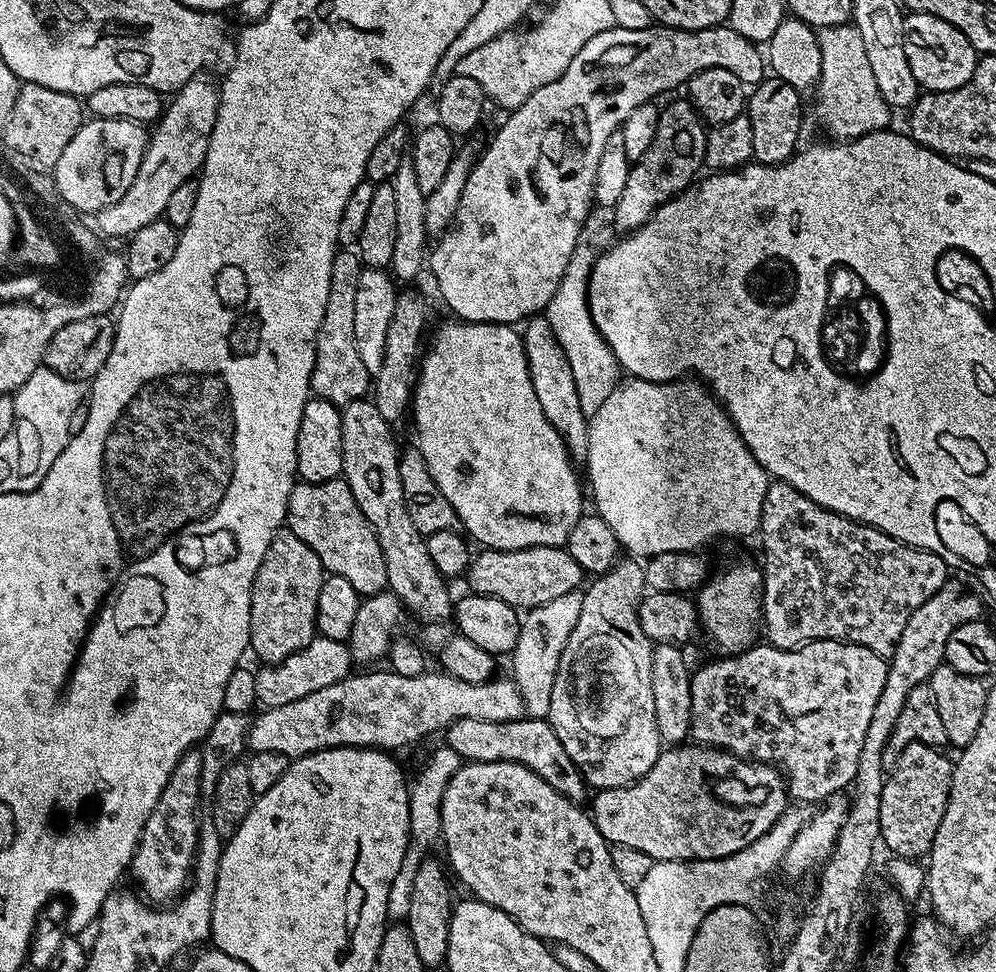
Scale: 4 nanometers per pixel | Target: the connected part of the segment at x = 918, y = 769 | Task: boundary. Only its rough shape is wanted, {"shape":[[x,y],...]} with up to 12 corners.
{"shape":[[908,744],[885,775],[880,840],[919,861],[942,826],[954,764]]}

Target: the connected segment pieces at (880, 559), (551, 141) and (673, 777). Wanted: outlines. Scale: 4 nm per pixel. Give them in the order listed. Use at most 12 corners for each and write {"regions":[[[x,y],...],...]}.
{"regions":[[[769,483],[762,632],[891,657],[944,557]],[[733,28],[594,34],[511,109],[430,268],[455,319],[545,311],[606,138],[702,70]],[[695,742],[590,807],[609,845],[717,860],[790,803],[773,765]]]}

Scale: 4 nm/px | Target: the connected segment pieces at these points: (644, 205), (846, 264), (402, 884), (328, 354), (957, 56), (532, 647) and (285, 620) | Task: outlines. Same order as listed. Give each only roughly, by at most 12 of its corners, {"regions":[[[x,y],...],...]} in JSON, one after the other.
{"regions":[[[687,99],[663,105],[628,169],[611,227],[641,228],[704,164],[706,125]],[[835,260],[816,344],[844,385],[878,378],[890,315],[850,261]],[[436,749],[409,787],[410,846],[386,918],[405,921],[422,851],[437,843],[443,787],[462,763]],[[337,251],[316,335],[311,391],[337,406],[367,397],[354,346],[362,261]],[[934,14],[905,15],[906,62],[921,89],[962,87],[974,46]],[[579,591],[523,613],[511,679],[525,713],[544,718]],[[293,532],[252,583],[251,651],[280,664],[310,643],[326,569]]]}

